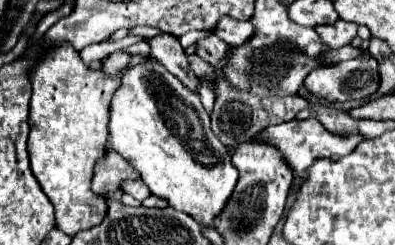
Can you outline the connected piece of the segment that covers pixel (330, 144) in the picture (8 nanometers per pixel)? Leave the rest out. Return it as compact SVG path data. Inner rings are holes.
M308 117L304 121L292 119L286 123L280 123L280 125L272 125L272 127L264 129L264 133L258 133L254 139L268 141L272 147L276 147L280 153L284 153L290 167L296 171L296 175L300 175L316 159L322 159L322 157L336 159L336 157L344 157L346 153L352 153L366 137L358 131L356 133L330 133L320 121L316 121L314 117Z

